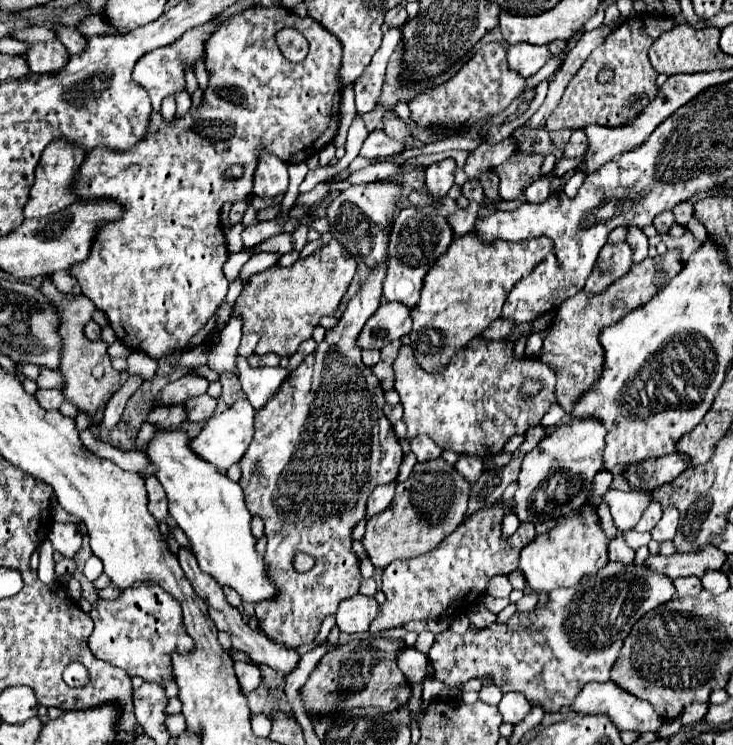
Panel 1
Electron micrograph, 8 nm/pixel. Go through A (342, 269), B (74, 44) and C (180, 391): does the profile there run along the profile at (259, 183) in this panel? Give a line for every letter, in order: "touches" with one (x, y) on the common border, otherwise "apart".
A: apart
B: apart
C: apart

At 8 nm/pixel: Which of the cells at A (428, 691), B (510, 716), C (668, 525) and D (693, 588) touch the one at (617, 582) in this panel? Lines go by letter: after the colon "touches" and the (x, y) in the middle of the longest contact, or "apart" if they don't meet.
A: touches (439, 680)
B: touches (522, 694)
C: apart
D: touches (674, 586)

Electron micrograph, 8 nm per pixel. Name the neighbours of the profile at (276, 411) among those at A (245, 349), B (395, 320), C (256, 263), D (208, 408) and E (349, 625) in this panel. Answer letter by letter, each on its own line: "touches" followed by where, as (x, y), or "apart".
A: apart
B: touches (364, 325)
C: apart
D: apart
E: touches (344, 599)

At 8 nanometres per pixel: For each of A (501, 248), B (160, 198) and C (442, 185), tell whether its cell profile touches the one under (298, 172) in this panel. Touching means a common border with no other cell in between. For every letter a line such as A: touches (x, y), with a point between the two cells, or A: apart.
A: apart
B: touches (296, 163)
C: apart

